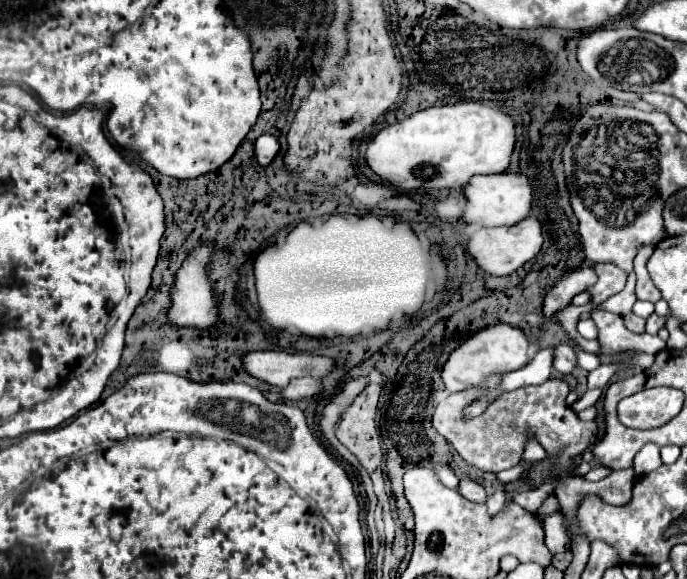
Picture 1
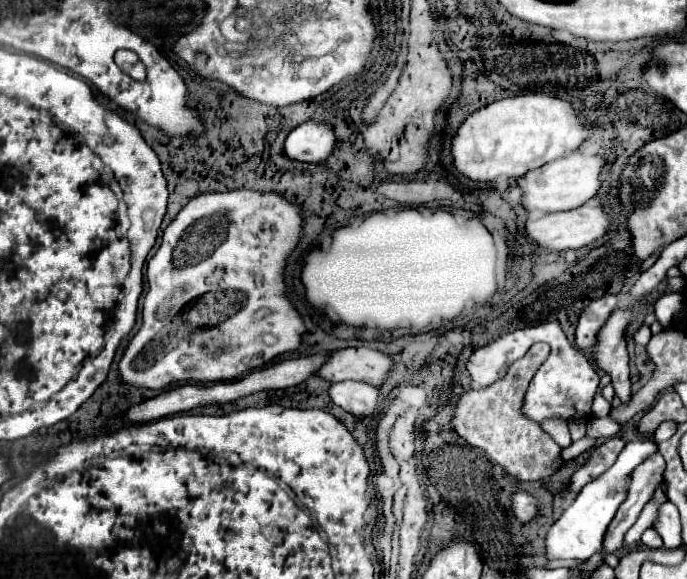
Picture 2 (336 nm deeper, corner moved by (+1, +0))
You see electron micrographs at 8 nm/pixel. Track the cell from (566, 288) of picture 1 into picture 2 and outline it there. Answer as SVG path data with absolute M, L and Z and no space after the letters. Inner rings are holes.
M607 294L595 302L591 302L579 318L577 324L577 332L575 332L575 342L577 348L581 348L583 352L589 352L595 342L597 342L597 334L603 328L603 322L607 322L609 314L617 308L617 296Z

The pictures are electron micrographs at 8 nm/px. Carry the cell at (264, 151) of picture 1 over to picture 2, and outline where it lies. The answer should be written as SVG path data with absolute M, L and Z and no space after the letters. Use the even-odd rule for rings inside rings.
M307 120L297 126L285 140L285 154L301 162L325 162L337 146L333 124Z

